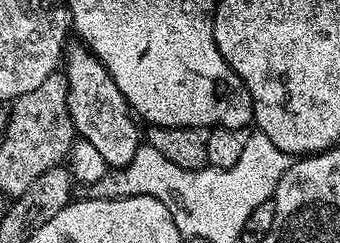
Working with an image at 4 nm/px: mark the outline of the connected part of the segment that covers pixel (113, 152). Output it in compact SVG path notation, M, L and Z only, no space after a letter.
M73 43L65 45L63 71L67 78L67 106L74 133L80 139L91 142L91 146L99 150L103 162L107 162L110 169L120 170L127 167L131 158L135 158L137 151L142 148L143 132L137 129L135 113L127 98L123 98L123 90L115 86L115 78L111 78L107 66L103 66L97 55L89 51L84 43Z

